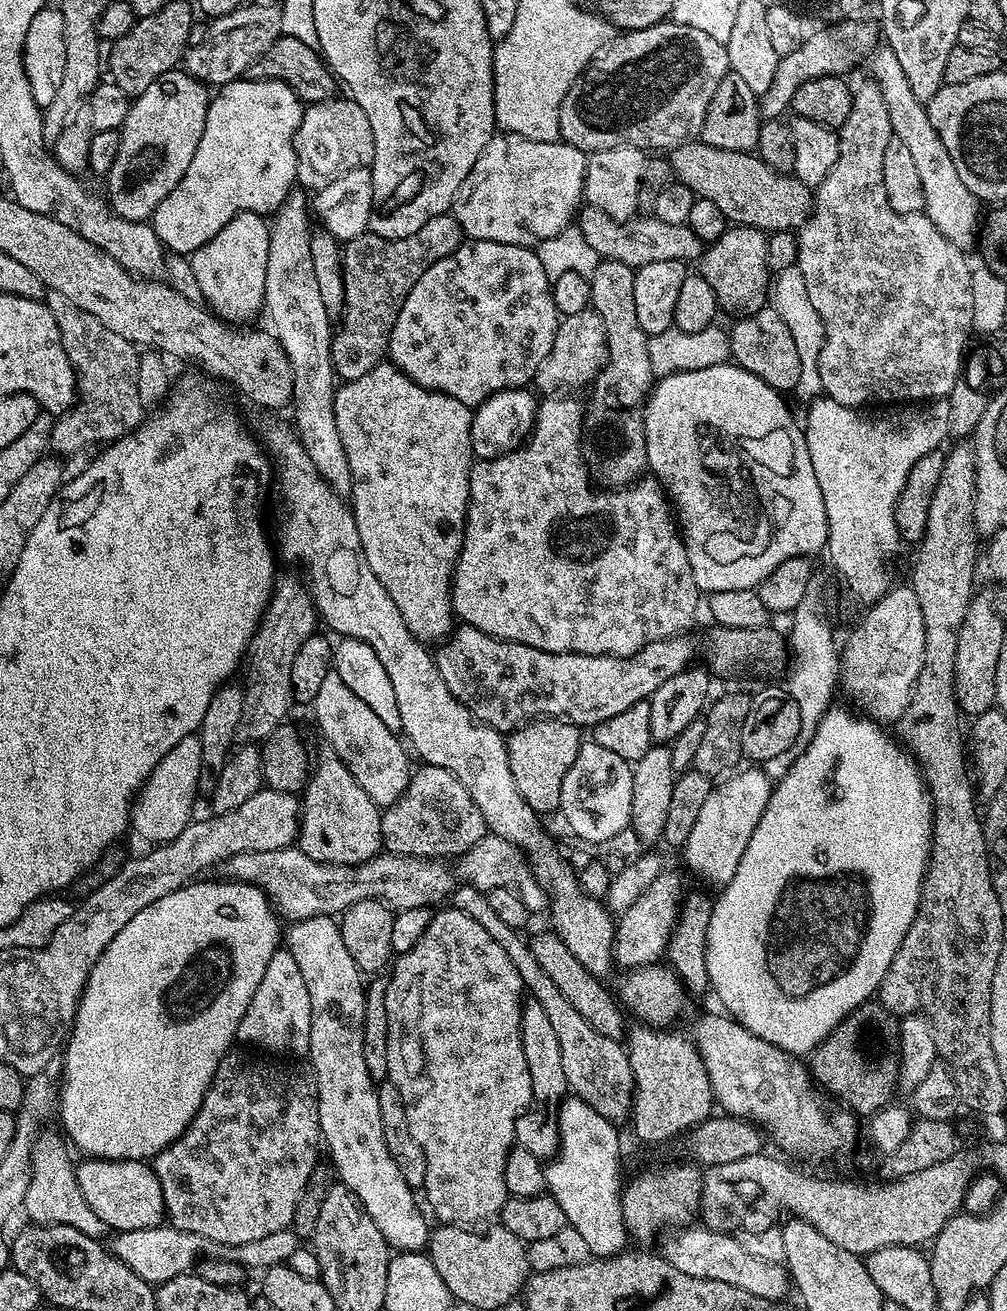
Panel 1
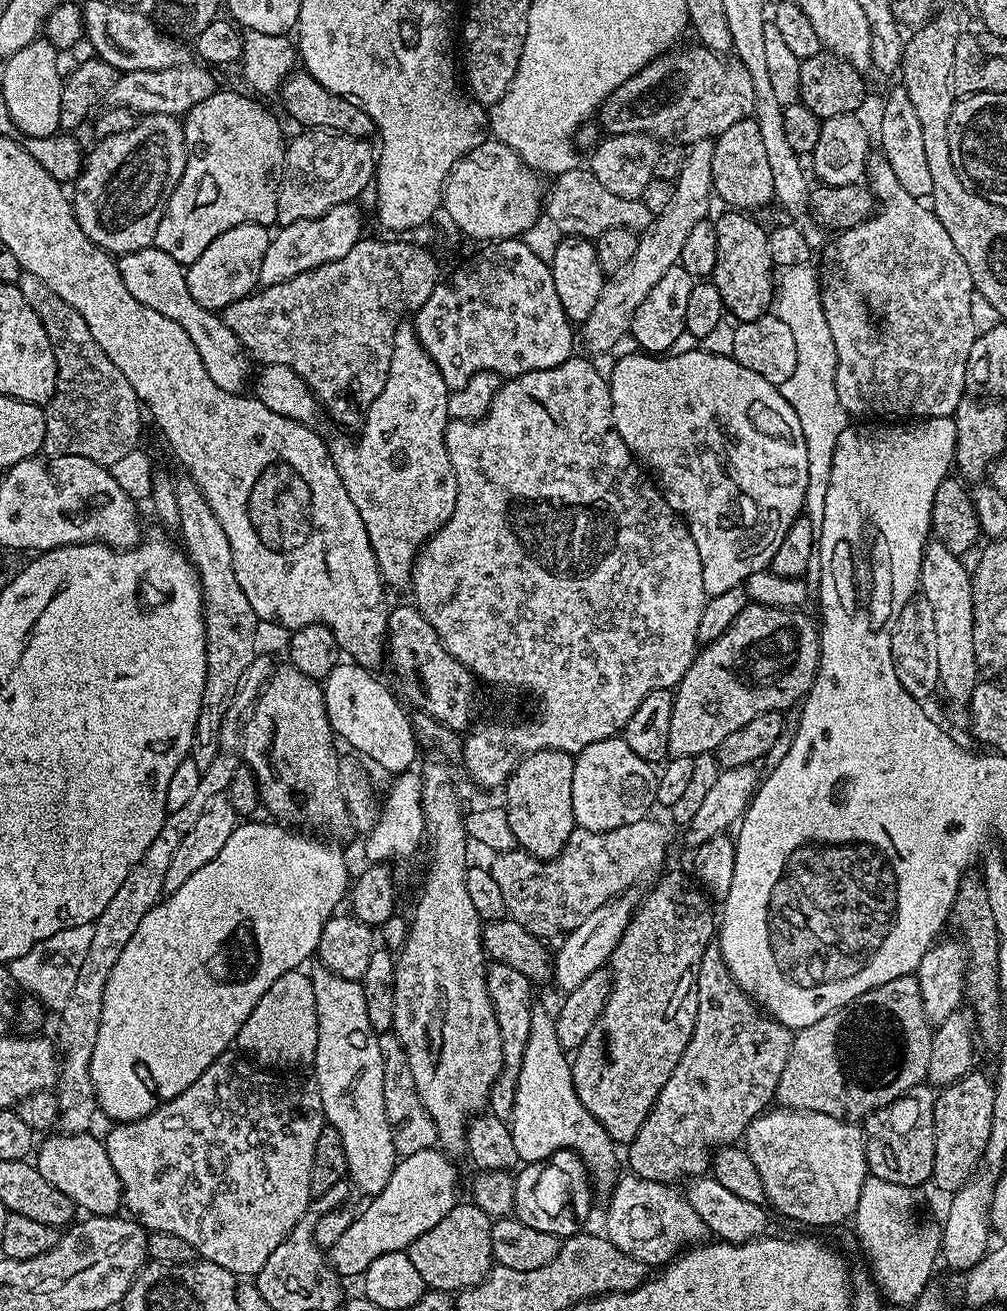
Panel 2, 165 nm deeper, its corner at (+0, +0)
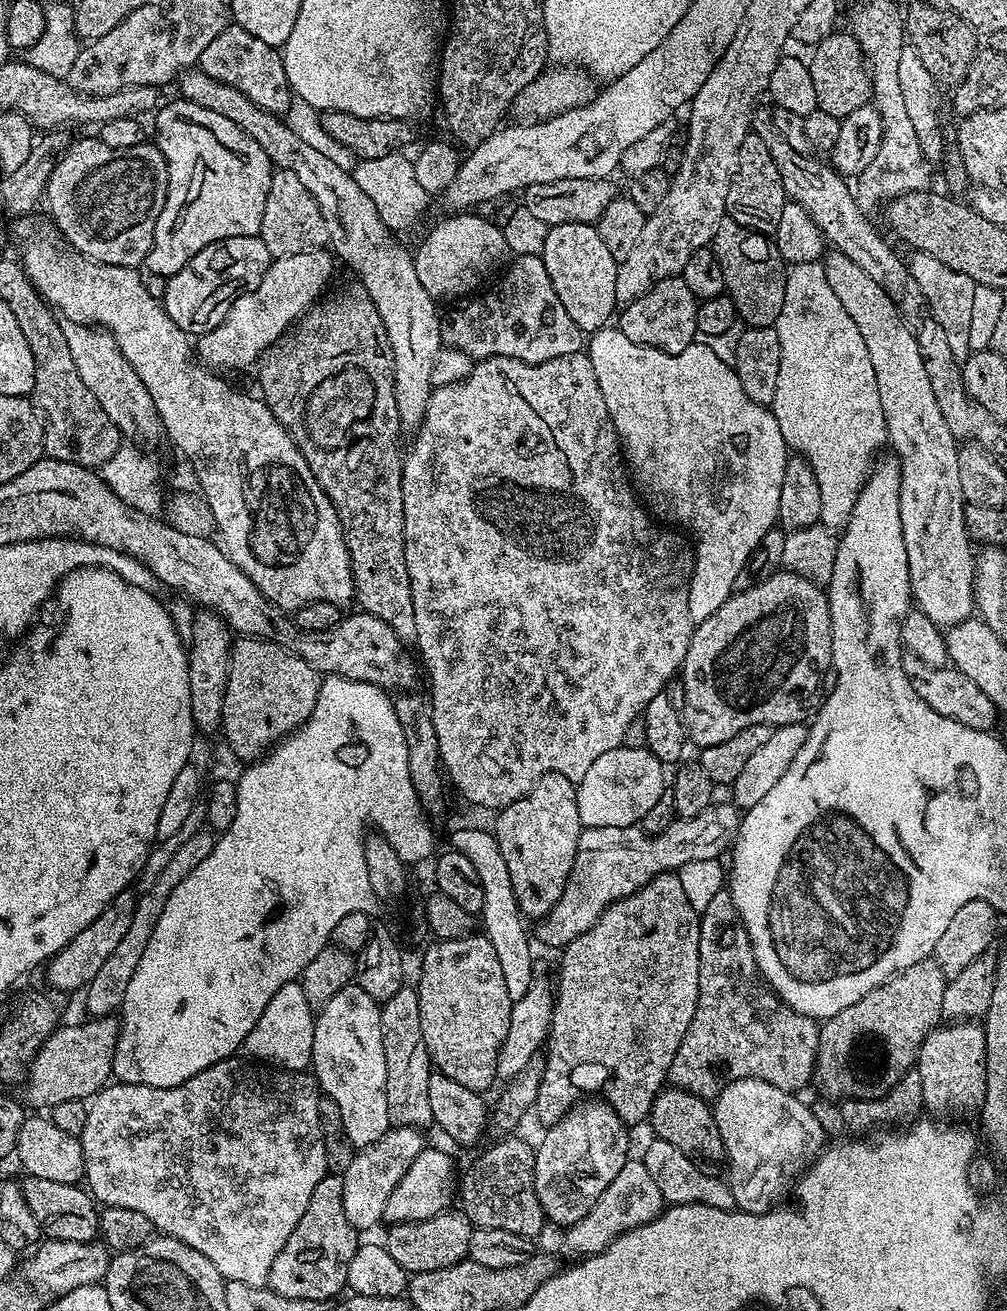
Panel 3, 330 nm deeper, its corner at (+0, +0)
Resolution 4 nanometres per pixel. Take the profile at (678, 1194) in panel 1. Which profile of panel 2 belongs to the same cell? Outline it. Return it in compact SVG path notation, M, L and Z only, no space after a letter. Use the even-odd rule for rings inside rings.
M710 946L702 954L696 979L698 1014L686 1050L678 1058L678 1066L670 1074L662 1094L650 1110L642 1130L627 1145L631 1175L641 1176L659 1184L675 1185L683 1176L699 1178L709 1171L717 1148L735 1145L748 1131L753 1120L775 1101L778 1078L786 1070L786 1058L792 1049L793 1029L782 1026L765 1014L740 989L722 958L719 947Z

